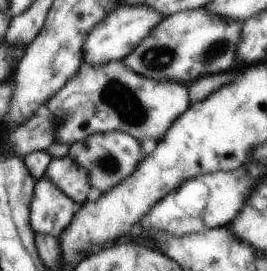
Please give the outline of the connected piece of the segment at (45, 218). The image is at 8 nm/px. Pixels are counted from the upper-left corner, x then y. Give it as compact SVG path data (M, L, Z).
M38 180L30 204L34 234L49 234L59 239L79 208L80 205L63 194L51 180Z

